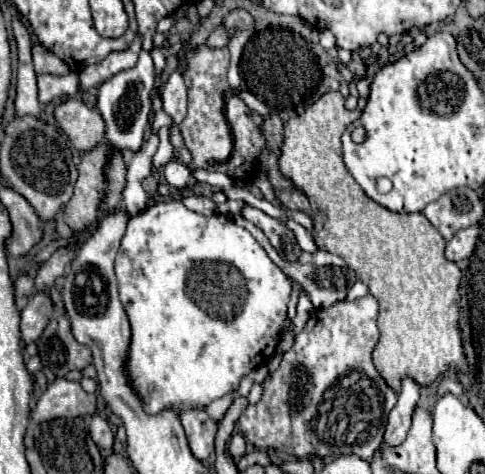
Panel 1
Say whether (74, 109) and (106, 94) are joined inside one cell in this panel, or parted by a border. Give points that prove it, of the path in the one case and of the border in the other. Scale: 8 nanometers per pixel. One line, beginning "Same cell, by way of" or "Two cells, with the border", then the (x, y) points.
Two cells, with the border (95, 107), (101, 113), (101, 116), (105, 121), (105, 142)

